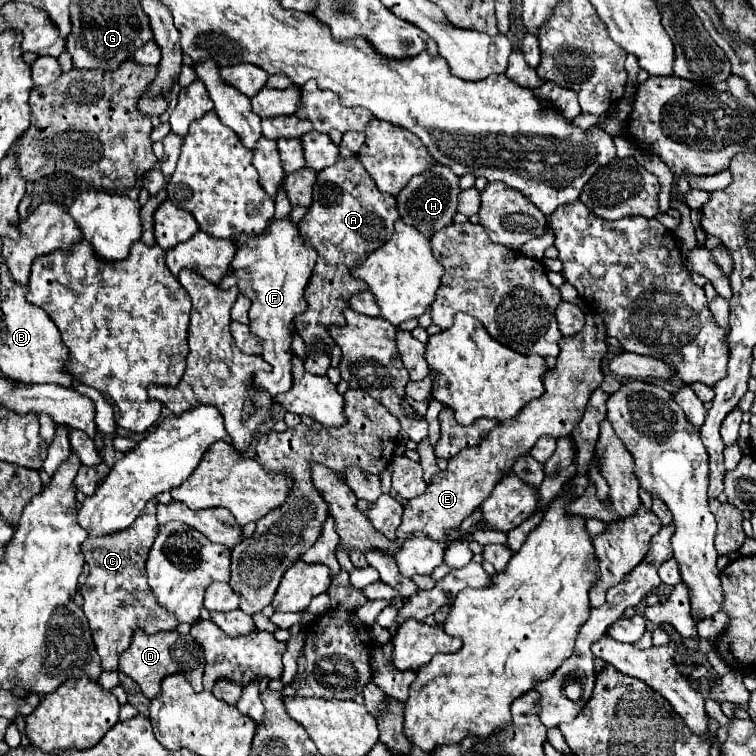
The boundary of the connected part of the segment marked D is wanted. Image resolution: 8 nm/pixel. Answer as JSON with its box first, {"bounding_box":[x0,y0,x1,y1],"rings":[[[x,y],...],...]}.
{"bounding_box":[119,631,205,699],"rings":[[[135,631],[129,649],[119,657],[119,671],[129,675],[149,699],[153,699],[161,691],[163,677],[173,673],[187,675],[187,681],[191,683],[191,687],[195,691],[203,691],[203,685],[201,685],[203,667],[205,667],[205,661],[203,661],[201,647],[189,635],[179,635],[175,631],[161,631],[155,635]]]}

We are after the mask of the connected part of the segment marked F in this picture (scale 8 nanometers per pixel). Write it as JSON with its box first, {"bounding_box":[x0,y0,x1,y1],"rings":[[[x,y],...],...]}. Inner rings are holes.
{"bounding_box":[219,219,317,397],"rings":[[[287,219],[283,221],[271,221],[271,233],[259,235],[253,239],[247,239],[245,245],[241,245],[239,253],[235,253],[229,273],[219,283],[219,289],[235,285],[241,295],[251,299],[251,319],[257,323],[265,323],[265,329],[251,329],[253,335],[261,339],[263,353],[261,357],[271,363],[271,371],[265,375],[255,375],[255,387],[265,389],[271,393],[271,397],[277,397],[277,393],[283,393],[291,389],[291,321],[297,313],[307,309],[307,301],[303,297],[303,291],[309,283],[309,277],[315,267],[317,253],[315,249],[303,245],[303,239],[299,237],[299,229]]]}

